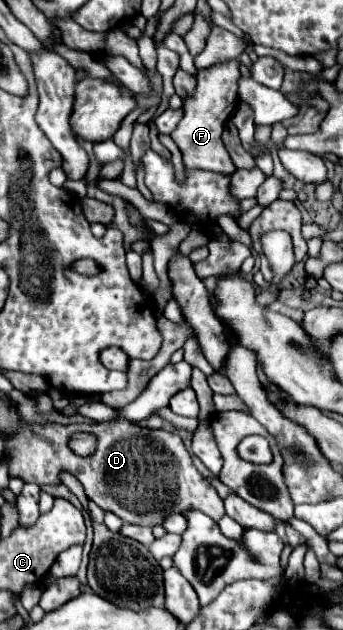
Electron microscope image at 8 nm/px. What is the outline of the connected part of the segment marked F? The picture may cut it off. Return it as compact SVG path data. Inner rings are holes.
M227 59L223 63L215 63L207 69L201 69L197 73L197 89L193 95L183 99L184 116L179 127L171 133L175 143L179 145L183 153L183 163L187 167L199 167L207 171L219 171L219 173L233 173L233 164L229 153L223 144L222 134L231 113L237 109L237 95L239 95L239 59Z

